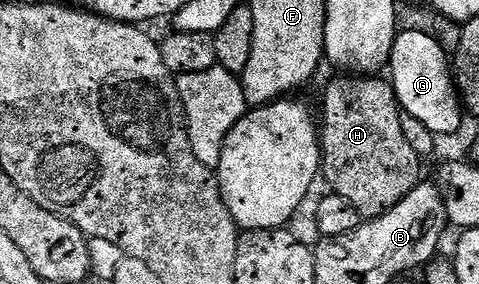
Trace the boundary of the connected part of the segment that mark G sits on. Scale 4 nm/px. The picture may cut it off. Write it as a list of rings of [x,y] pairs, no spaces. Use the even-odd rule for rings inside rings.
[[[427,30],[404,31],[396,36],[390,60],[390,82],[396,91],[396,100],[403,114],[414,117],[426,125],[438,137],[452,135],[460,127],[462,104],[459,94],[454,93],[450,78],[450,59]]]

